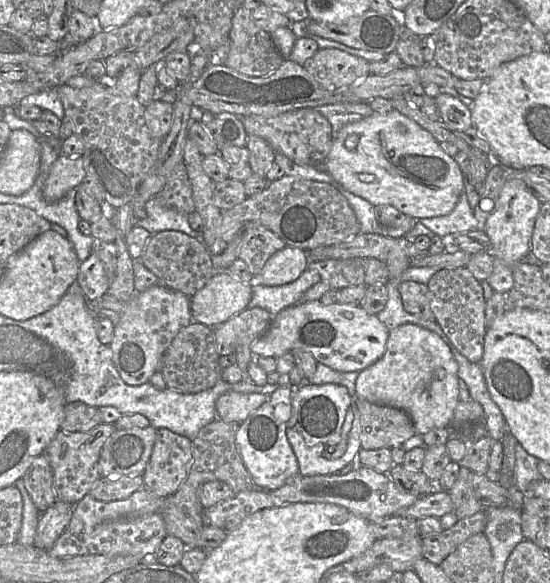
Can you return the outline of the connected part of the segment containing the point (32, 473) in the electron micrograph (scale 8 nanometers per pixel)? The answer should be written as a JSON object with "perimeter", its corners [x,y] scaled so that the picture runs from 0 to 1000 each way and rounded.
{"perimeter":[[[82,775],[56,792],[40,823],[71,878],[80,878],[102,861],[96,811]]]}

